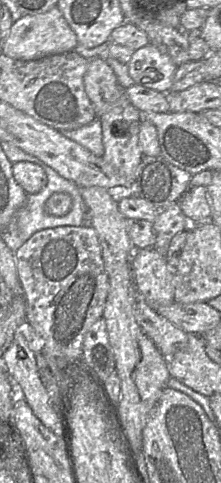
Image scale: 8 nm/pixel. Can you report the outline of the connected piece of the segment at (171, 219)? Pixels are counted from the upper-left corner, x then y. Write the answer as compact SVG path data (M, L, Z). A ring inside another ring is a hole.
M179 201L170 205L153 221L156 236L155 245L152 247L165 255L171 240L180 232L188 230L192 223L181 210Z

